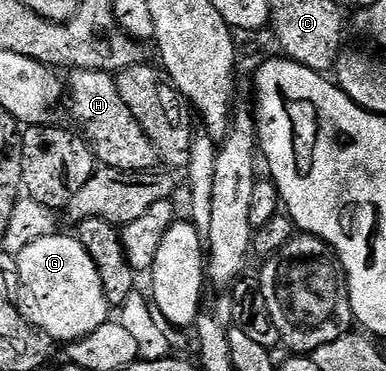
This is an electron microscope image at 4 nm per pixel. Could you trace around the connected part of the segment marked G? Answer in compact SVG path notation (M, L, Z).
M58 232L35 240L16 256L16 260L16 277L21 277L33 301L32 317L54 343L77 342L110 321L111 307L105 293L105 281L101 279L101 271L94 264L93 257L76 236L69 235L68 238L64 232Z

